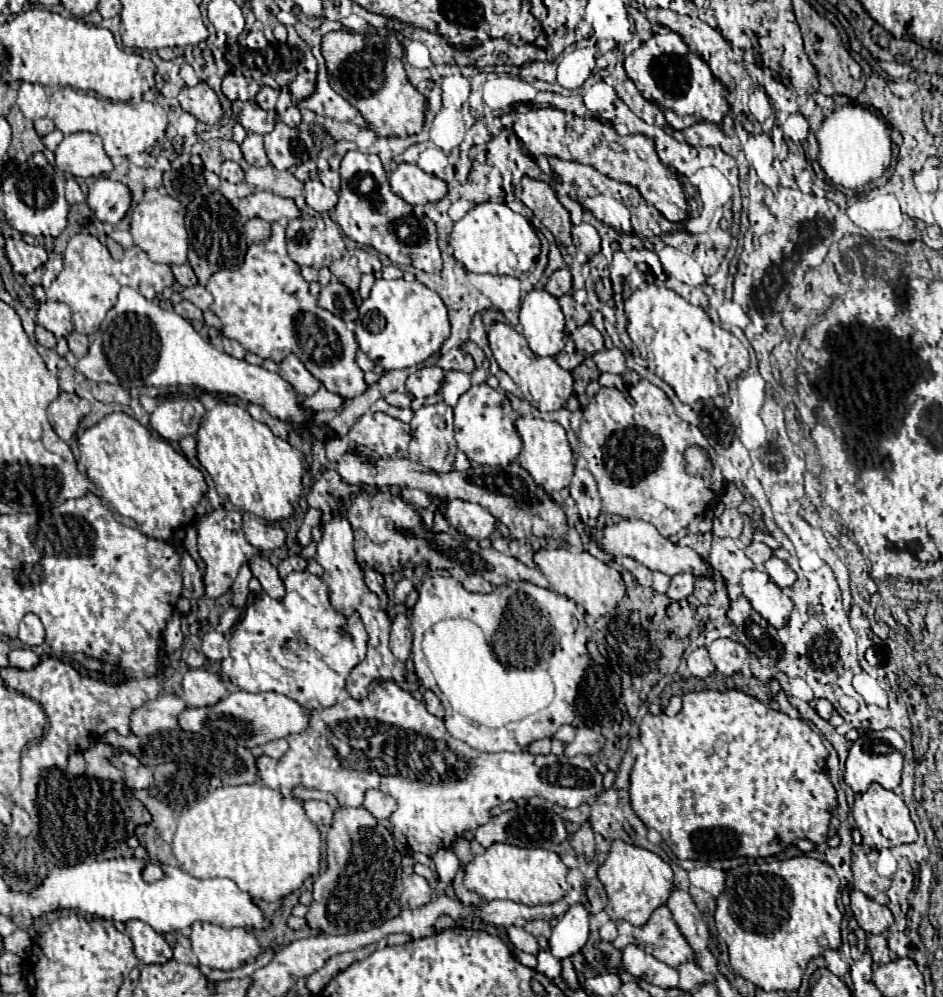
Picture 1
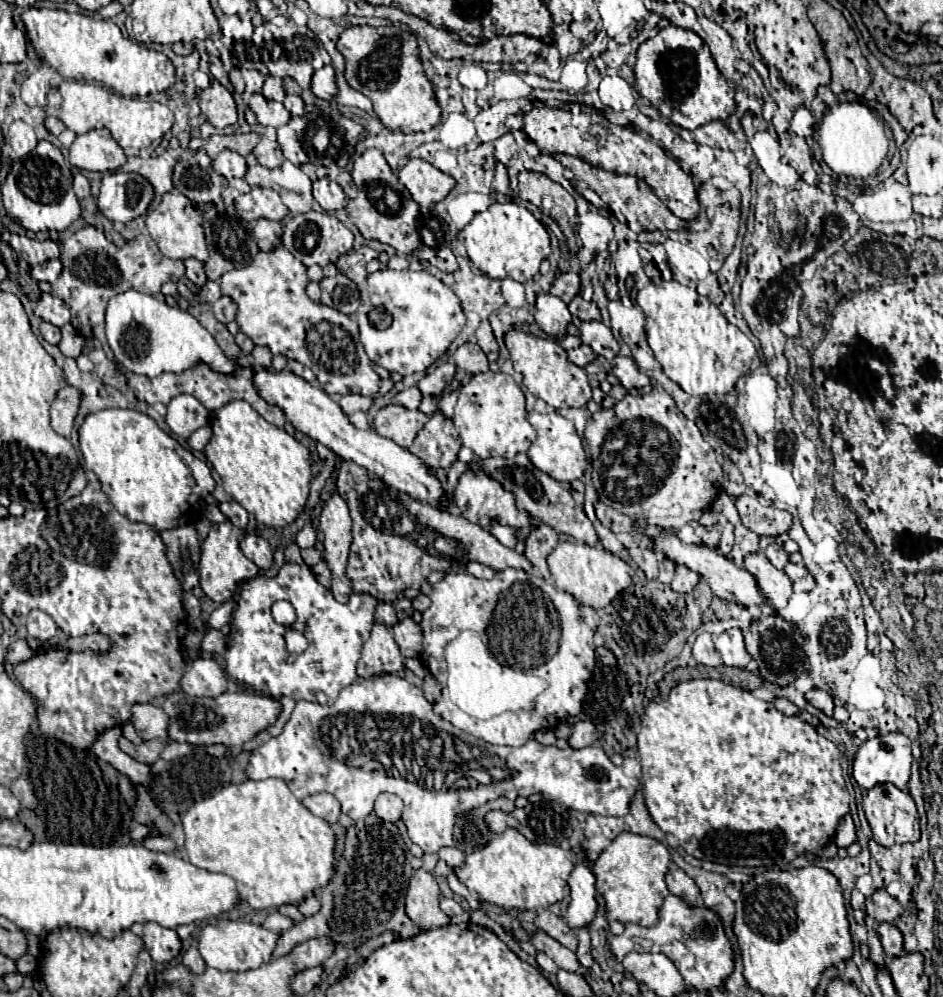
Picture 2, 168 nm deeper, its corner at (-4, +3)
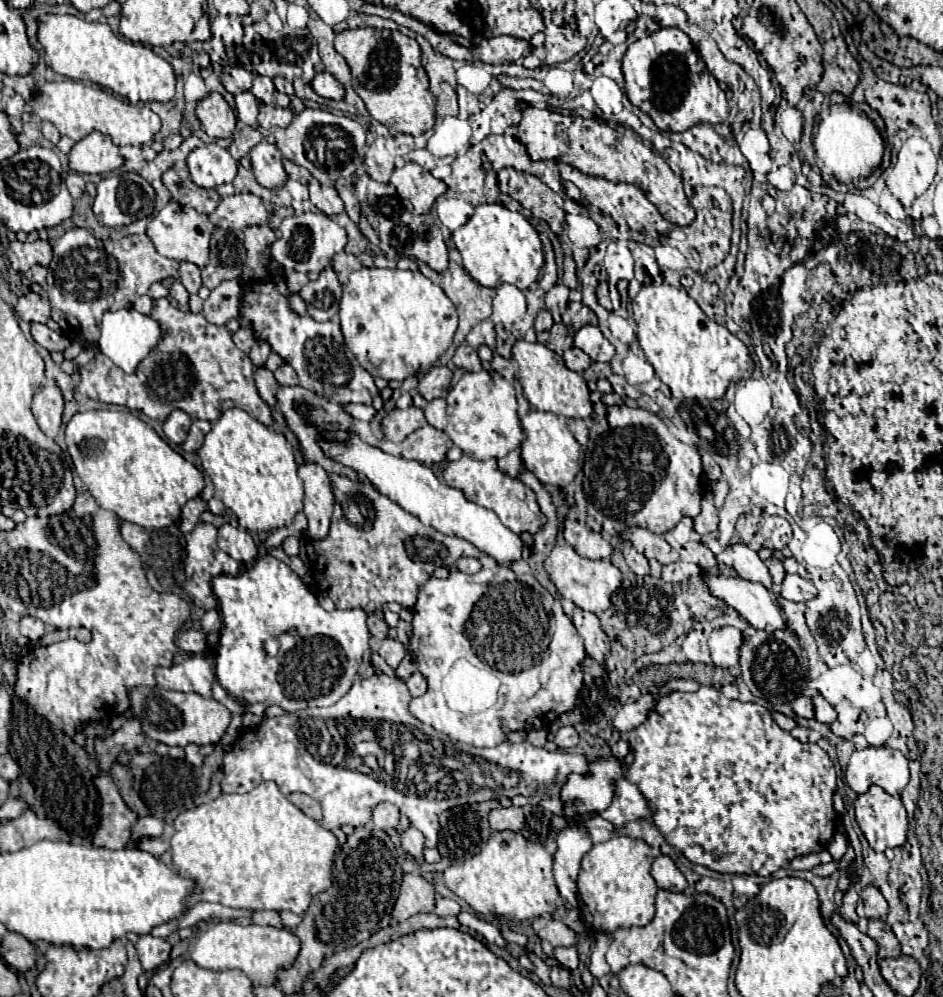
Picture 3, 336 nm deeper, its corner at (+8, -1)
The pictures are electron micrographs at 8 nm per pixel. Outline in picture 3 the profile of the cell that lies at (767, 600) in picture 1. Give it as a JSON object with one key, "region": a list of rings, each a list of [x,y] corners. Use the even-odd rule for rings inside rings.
{"region":[[[745,544],[727,546],[727,548],[717,556],[717,560],[719,560],[721,564],[727,564],[727,566],[735,568],[741,578],[751,580],[751,582],[759,582],[759,584],[763,584],[767,590],[773,588],[771,574],[769,574],[769,570],[767,570],[767,566],[765,566],[763,560],[757,556],[757,552],[753,552],[753,550],[747,548]]]}

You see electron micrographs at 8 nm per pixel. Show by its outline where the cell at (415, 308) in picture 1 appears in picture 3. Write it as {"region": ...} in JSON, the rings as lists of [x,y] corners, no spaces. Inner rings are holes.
{"region":[[[361,268],[351,274],[349,284],[343,288],[341,308],[341,330],[345,336],[345,346],[355,354],[357,362],[371,374],[385,380],[403,382],[409,376],[427,372],[437,358],[449,348],[453,334],[457,330],[457,312],[453,302],[445,292],[425,278],[419,270],[389,270],[389,268]]]}

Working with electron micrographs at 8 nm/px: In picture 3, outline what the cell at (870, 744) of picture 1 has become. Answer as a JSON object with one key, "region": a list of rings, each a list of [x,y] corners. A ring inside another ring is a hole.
{"region":[[[869,746],[855,750],[847,764],[845,780],[857,794],[863,794],[873,784],[877,784],[891,796],[899,796],[909,782],[907,758],[903,752],[889,746]]]}

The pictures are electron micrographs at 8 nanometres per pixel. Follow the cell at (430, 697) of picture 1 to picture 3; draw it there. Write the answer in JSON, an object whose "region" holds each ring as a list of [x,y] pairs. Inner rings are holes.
{"region":[[[413,672],[413,676],[407,680],[407,688],[411,696],[423,696],[427,692],[427,680],[419,672]]]}

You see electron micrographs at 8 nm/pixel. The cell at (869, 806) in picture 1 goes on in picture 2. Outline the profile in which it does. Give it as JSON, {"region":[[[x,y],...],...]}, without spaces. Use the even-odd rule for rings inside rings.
{"region":[[[877,784],[875,788],[867,792],[863,800],[863,810],[865,810],[865,816],[869,820],[869,826],[873,830],[873,838],[877,844],[891,848],[895,844],[917,842],[920,839],[920,818],[909,792],[903,792],[891,784]]]}

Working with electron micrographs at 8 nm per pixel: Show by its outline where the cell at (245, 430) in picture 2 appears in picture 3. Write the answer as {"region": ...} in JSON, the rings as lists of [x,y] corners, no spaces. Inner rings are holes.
{"region":[[[225,410],[205,436],[197,454],[205,474],[215,484],[215,498],[233,510],[239,528],[249,532],[271,532],[291,526],[295,514],[303,510],[303,482],[297,476],[291,444],[287,444],[283,434],[263,426],[245,410]]]}

